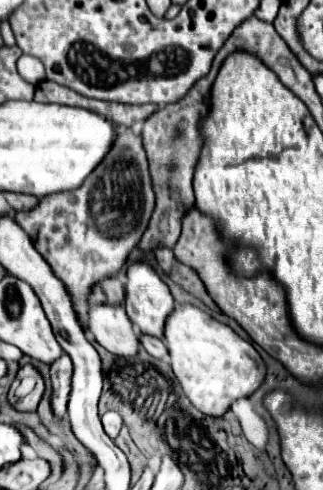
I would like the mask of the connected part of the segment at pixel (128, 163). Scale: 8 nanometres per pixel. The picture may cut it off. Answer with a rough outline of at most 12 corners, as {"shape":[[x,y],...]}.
{"shape":[[142,137],[16,213],[70,291],[120,273],[156,203]]}

